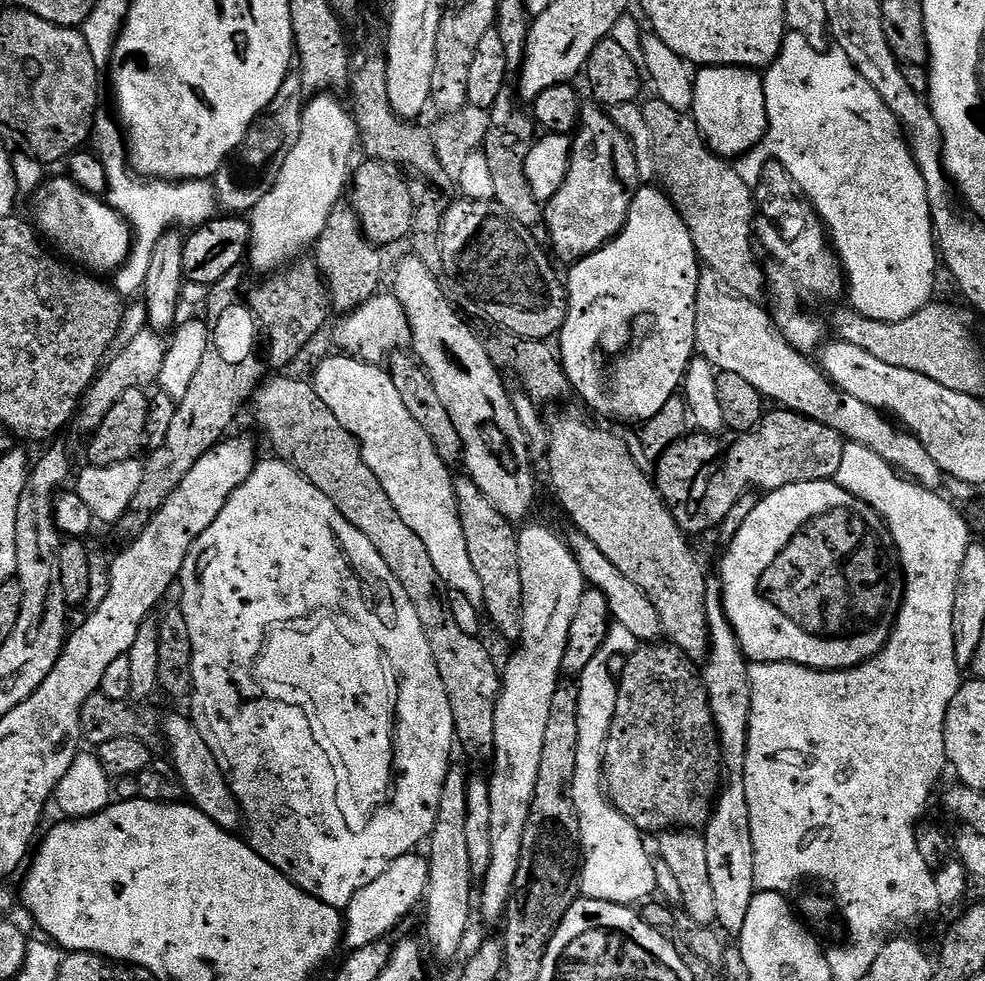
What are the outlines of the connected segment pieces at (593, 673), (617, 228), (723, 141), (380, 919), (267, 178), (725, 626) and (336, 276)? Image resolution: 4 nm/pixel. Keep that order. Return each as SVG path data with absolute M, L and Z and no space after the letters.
M613 623L612 629L608 632L606 642L602 642L602 650L598 650L598 654L594 654L593 660L590 662L590 666L586 666L586 670L582 670L578 677L578 687L580 689L580 697L578 698L578 766L574 766L574 786L572 787L572 801L576 807L576 817L580 819L580 841L584 847L584 869L582 870L582 882L580 883L580 895L581 897L589 900L601 900L602 902L614 902L615 904L627 904L629 906L639 905L639 900L644 900L648 895L655 893L656 880L655 870L657 865L654 860L648 857L648 848L644 845L645 837L642 835L639 828L635 828L627 818L620 811L614 807L611 800L608 798L608 793L604 786L604 751L606 750L606 742L608 741L608 735L610 734L610 726L612 725L612 719L616 713L616 690L618 687L618 680L611 676L609 673L609 661L610 658L615 655L628 654L637 647L637 640L634 638L634 634L630 634L630 630L626 630L626 626Z
M588 102L580 109L580 123L572 142L572 166L569 168L564 185L543 205L543 227L548 228L548 236L552 239L551 251L557 257L575 262L594 254L608 243L626 226L630 214L632 193L641 187L642 181L636 155L632 149L632 141L622 131L611 115L603 107Z
M704 66L695 73L696 81L694 82L694 102L692 103L692 111L690 113L696 125L700 127L700 133L704 135L704 141L708 143L708 147L716 153L717 156L725 158L733 158L732 156L744 156L751 148L759 149L764 143L764 137L768 134L768 115L766 114L766 94L764 93L764 77L755 68L735 68L734 66Z
M409 854L398 858L380 877L374 878L370 886L362 886L354 898L343 909L344 935L342 944L345 949L355 950L370 946L374 942L391 937L391 932L423 905L428 894L428 862L423 855Z
M298 74L288 75L272 105L248 127L246 138L232 153L230 162L214 177L216 199L225 213L251 213L258 202L262 202L262 198L270 194L270 190L278 182L278 174L282 174L282 166L286 166L286 158L290 158L290 150L298 146L305 103L306 89L302 78Z
M719 583L708 585L706 594L706 616L708 618L708 659L703 661L702 675L704 685L710 698L710 710L716 723L716 733L720 739L720 758L723 771L726 773L726 783L721 787L712 809L712 817L702 829L706 842L706 862L710 869L710 883L714 889L714 910L716 924L724 927L732 934L739 934L746 922L746 913L750 911L750 902L756 897L754 882L754 838L750 834L750 806L746 802L746 786L744 785L744 767L746 766L746 750L748 749L748 727L750 726L750 698L752 687L748 677L749 661L740 648L736 631L728 621L724 612L724 598Z
M347 203L337 204L326 222L326 230L322 230L314 245L314 259L324 278L326 296L333 313L347 314L361 308L368 299L381 291L384 260L380 257L380 252L377 245L365 238L356 211Z

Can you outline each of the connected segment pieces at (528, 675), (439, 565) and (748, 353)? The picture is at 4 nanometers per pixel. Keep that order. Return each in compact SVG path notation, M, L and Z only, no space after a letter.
M529 523L529 528L521 527L518 532L518 571L522 573L522 598L524 599L524 609L522 610L522 634L518 641L516 653L508 660L508 665L503 665L502 679L500 681L500 697L498 706L494 710L494 754L490 761L492 776L487 777L488 789L490 790L490 866L482 878L484 889L478 892L478 912L484 915L484 920L488 924L496 924L505 919L508 911L508 903L512 901L512 891L514 882L518 878L518 862L522 862L522 838L526 835L526 822L530 822L530 806L534 802L534 786L538 786L538 766L542 763L542 745L546 735L546 725L550 719L550 702L554 698L556 689L562 683L562 658L566 658L566 642L570 638L570 622L574 622L574 613L578 611L578 602L582 602L582 594L586 587L586 581L582 574L582 566L578 558L568 547L568 541L562 535L559 536L552 528L547 528L544 524Z
M347 354L335 355L326 357L316 368L314 387L318 398L322 398L334 418L350 430L362 450L366 466L370 466L374 478L382 482L386 498L394 502L394 510L398 510L402 522L422 538L445 589L466 594L470 602L483 605L482 582L466 550L466 534L462 534L456 486L453 473L448 473L451 472L449 465L438 458L438 450L434 450L434 442L430 442L426 430L407 412L387 367L368 364Z
M704 268L700 274L696 295L696 352L710 361L713 368L720 372L739 374L744 381L750 382L750 386L754 386L754 390L758 390L769 401L777 400L780 403L777 405L783 406L787 411L801 412L810 420L817 420L830 426L830 430L838 430L845 441L874 450L878 458L882 458L891 468L915 480L922 487L943 489L942 486L946 483L944 471L938 466L938 462L934 462L934 458L930 458L926 446L922 446L922 442L918 442L918 438L911 432L888 419L885 413L870 407L866 402L858 402L854 394L841 392L813 361L813 365L808 361L811 359L807 355L794 351L780 329L776 327L773 313L769 309L767 312L766 309L759 308L760 306L755 300L737 296L720 281L714 270Z

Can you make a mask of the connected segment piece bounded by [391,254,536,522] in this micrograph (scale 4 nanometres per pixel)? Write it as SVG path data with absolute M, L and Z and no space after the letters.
M407 254L396 264L396 277L392 280L391 291L398 298L402 310L408 319L412 331L411 347L415 357L420 361L428 377L434 382L434 390L438 390L438 398L442 398L442 406L446 406L454 426L458 426L458 434L462 438L464 454L463 467L467 475L494 502L494 506L507 520L527 521L532 507L536 504L536 472L532 469L533 453L528 447L528 439L518 422L518 414L512 405L512 392L504 385L501 369L498 367L491 351L476 337L472 328L464 325L462 317L456 313L454 305L448 301L442 285L436 281L433 269L425 260L419 260L415 254Z

